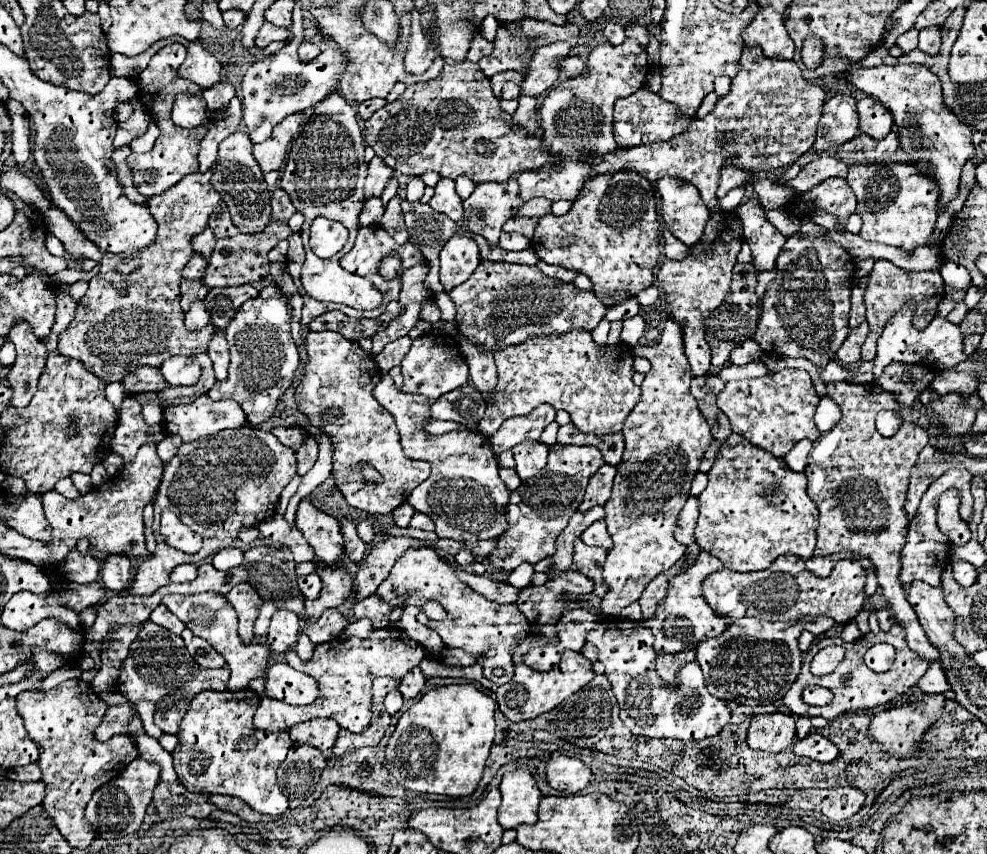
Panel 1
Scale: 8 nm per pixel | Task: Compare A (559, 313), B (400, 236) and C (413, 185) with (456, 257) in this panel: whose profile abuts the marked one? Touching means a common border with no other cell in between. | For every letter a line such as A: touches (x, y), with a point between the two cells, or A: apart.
A: touches (467, 279)
B: apart
C: apart

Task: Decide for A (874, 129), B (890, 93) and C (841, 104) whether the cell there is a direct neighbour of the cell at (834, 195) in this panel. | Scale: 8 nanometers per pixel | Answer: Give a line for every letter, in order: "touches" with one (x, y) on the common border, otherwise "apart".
A: apart
B: apart
C: apart

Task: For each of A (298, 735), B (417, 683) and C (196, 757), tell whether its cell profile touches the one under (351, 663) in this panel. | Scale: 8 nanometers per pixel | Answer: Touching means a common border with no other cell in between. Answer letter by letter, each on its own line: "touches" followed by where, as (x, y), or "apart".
A: touches (316, 718)
B: touches (408, 672)
C: touches (260, 728)

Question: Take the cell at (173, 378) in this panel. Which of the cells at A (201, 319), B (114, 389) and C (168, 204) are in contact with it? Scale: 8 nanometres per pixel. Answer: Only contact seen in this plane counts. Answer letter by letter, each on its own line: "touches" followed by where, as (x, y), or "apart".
A: apart
B: apart
C: touches (174, 356)

